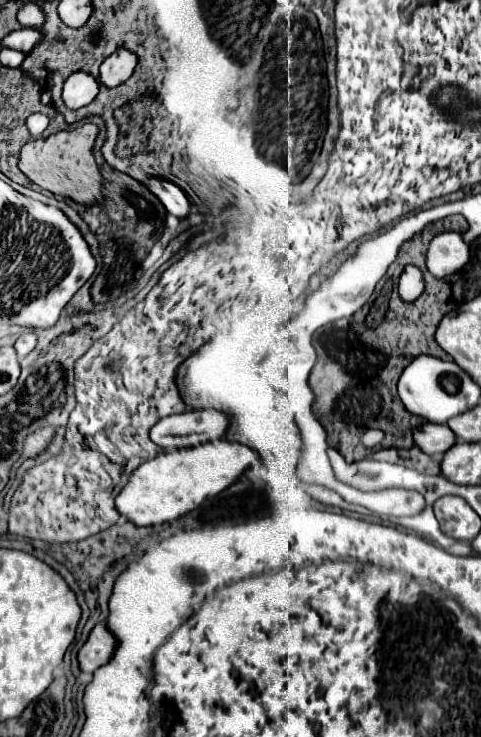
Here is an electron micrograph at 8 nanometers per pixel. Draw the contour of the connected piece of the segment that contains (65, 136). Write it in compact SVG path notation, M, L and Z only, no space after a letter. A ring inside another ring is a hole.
M84 123L76 129L68 131L58 131L46 139L34 139L28 141L20 149L20 159L18 159L18 169L30 177L32 183L38 187L52 191L62 197L70 197L80 205L94 203L102 199L102 177L98 171L98 165L92 155L94 139L96 139L98 127L94 123Z

